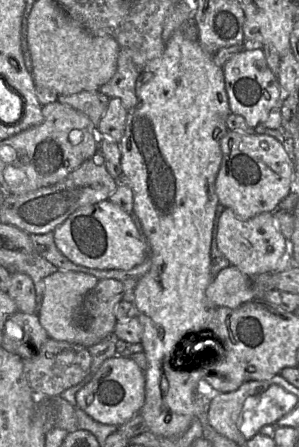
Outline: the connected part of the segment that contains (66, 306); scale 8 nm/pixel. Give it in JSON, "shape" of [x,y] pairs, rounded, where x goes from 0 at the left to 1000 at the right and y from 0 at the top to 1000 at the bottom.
{"shape":[[[191,606],[151,622],[144,671],[124,702],[164,756],[264,770],[288,779],[338,765],[271,720],[281,667],[328,635],[328,629],[311,615],[241,606]]]}

